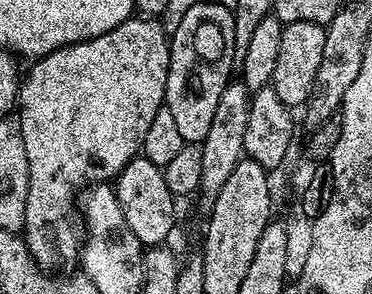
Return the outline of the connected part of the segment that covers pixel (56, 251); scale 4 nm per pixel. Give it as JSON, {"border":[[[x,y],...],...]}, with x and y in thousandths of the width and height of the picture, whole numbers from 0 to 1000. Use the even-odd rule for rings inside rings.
{"border":[[[349,58],[333,65],[309,99],[298,99],[266,126],[148,167],[137,180],[110,190],[81,228],[89,231],[70,255],[65,245],[62,265],[54,272],[43,347],[51,378],[56,364],[51,408],[59,425],[65,503],[73,514],[73,561],[78,565],[78,639],[73,643],[62,810],[67,830],[78,837],[83,874],[99,891],[99,905],[113,922],[124,929],[185,929],[210,905],[212,871],[223,850],[210,776],[207,786],[196,776],[196,759],[185,748],[185,728],[202,718],[202,694],[210,687],[212,653],[220,639],[253,622],[293,622],[312,612],[315,592],[355,541],[371,537],[374,517],[387,503],[395,435],[403,432],[406,408],[417,401],[417,384],[427,384],[427,371],[444,344],[449,248],[454,245],[454,133],[419,61]]]}

